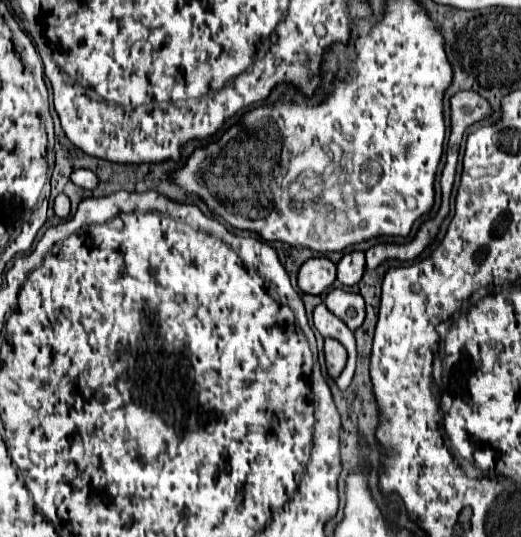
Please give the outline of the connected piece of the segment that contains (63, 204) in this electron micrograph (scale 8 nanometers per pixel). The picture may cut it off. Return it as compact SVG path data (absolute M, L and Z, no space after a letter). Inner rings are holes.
M58 194L56 196L56 200L54 200L54 212L60 218L66 218L70 214L70 200L68 200L66 194Z

